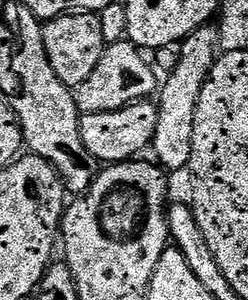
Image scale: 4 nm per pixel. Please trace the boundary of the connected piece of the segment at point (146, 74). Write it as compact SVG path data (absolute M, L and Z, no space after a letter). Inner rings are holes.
M127 41L107 44L102 53L102 61L98 61L98 69L94 69L94 73L90 73L90 77L86 77L86 81L82 81L82 85L75 88L76 107L80 114L93 115L99 111L117 111L129 107L132 103L139 103L155 96L158 91L158 79L156 83L156 75L152 72L151 65L144 60L144 55L145 52L141 48Z

